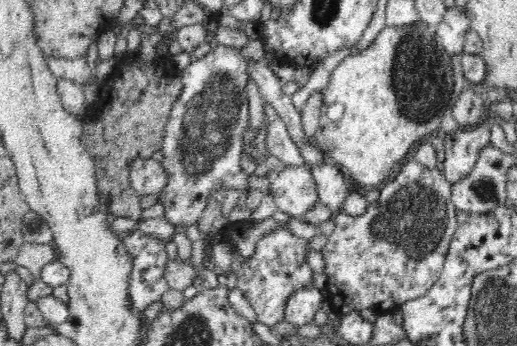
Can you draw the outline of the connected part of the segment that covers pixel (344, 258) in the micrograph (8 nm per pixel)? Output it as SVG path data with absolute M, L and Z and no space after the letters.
M409 158L397 170L391 181L388 181L381 190L380 203L367 206L367 210L359 216L350 216L344 211L338 211L333 217L335 228L331 235L328 236L328 243L323 248L323 257L326 261L325 275L327 275L327 284L325 291L327 299L332 309L338 315L348 315L351 312L359 312L360 309L372 309L377 315L385 313L393 313L402 304L407 301L421 298L432 287L440 277L441 269L448 255L448 248L453 238L454 232L457 230L457 211L451 200L452 185L446 181L443 171L437 168L426 168L423 164L417 163Z

